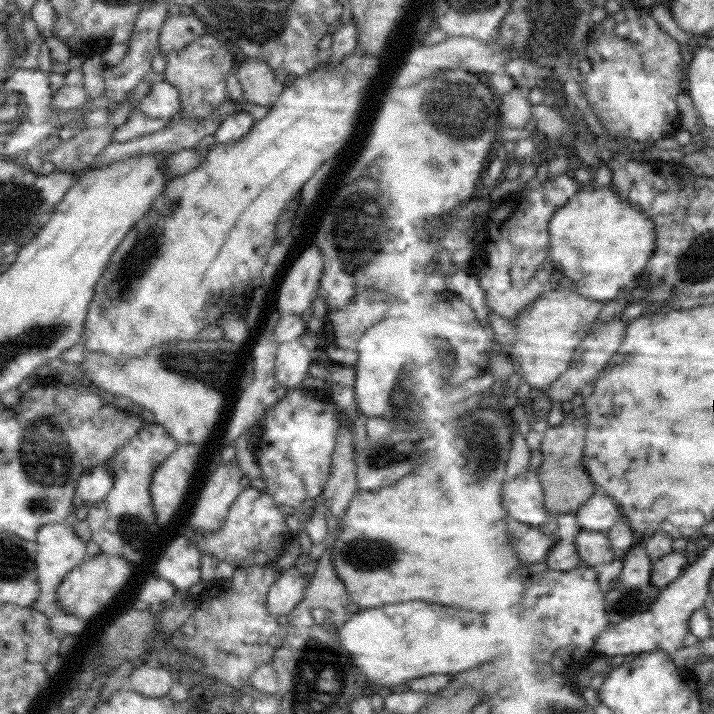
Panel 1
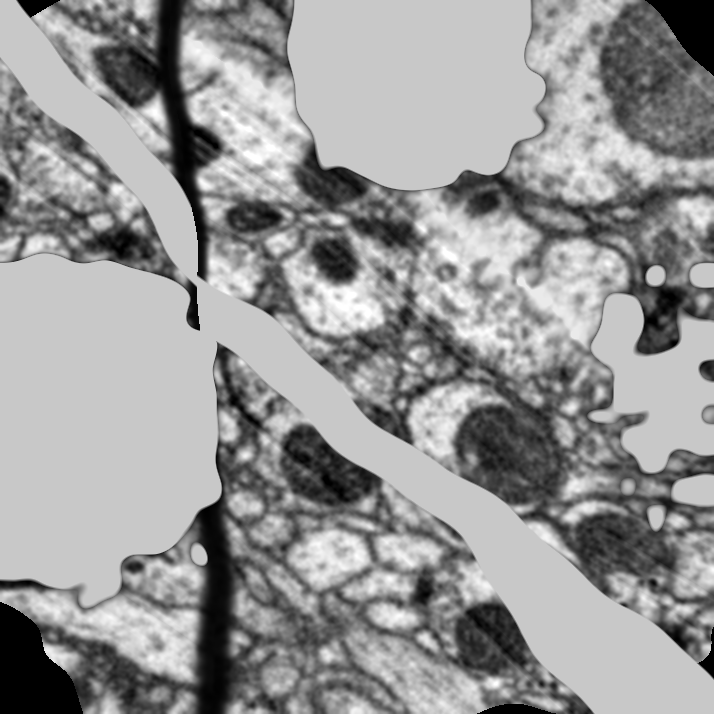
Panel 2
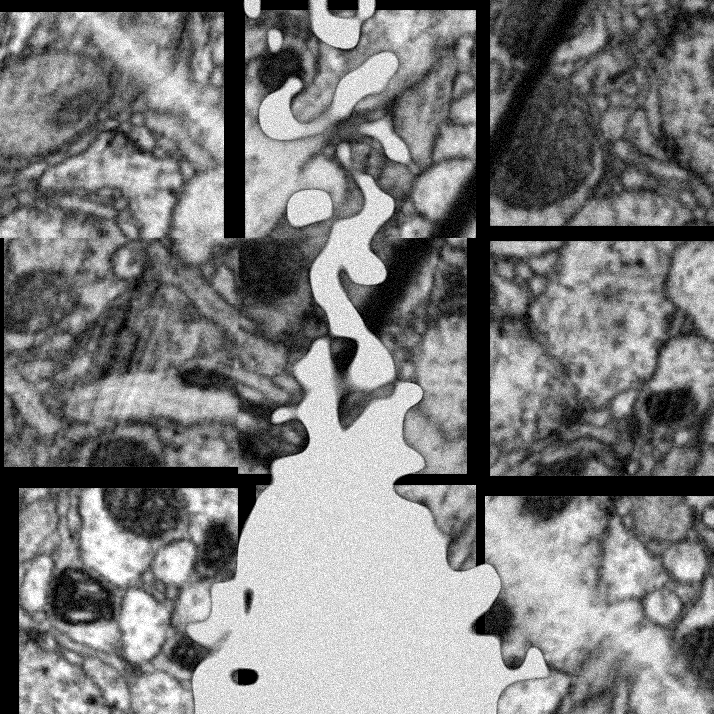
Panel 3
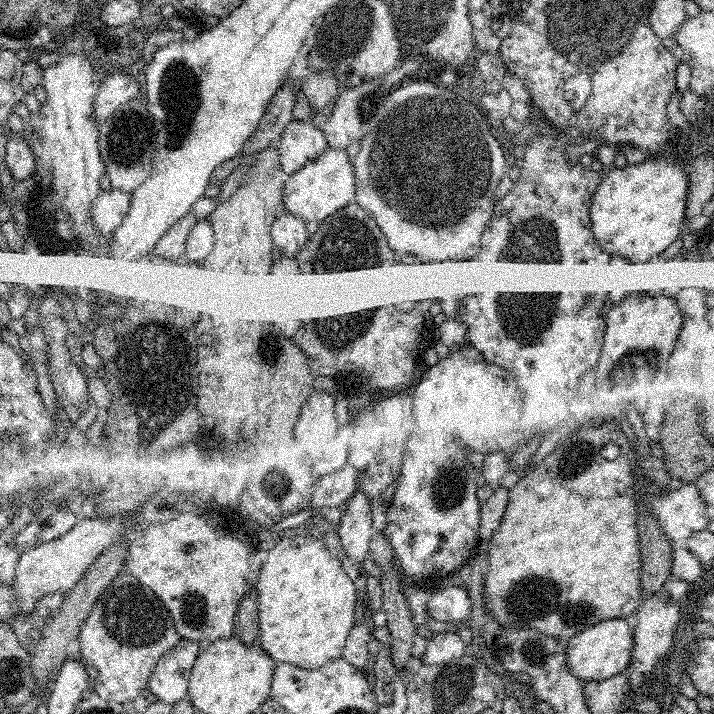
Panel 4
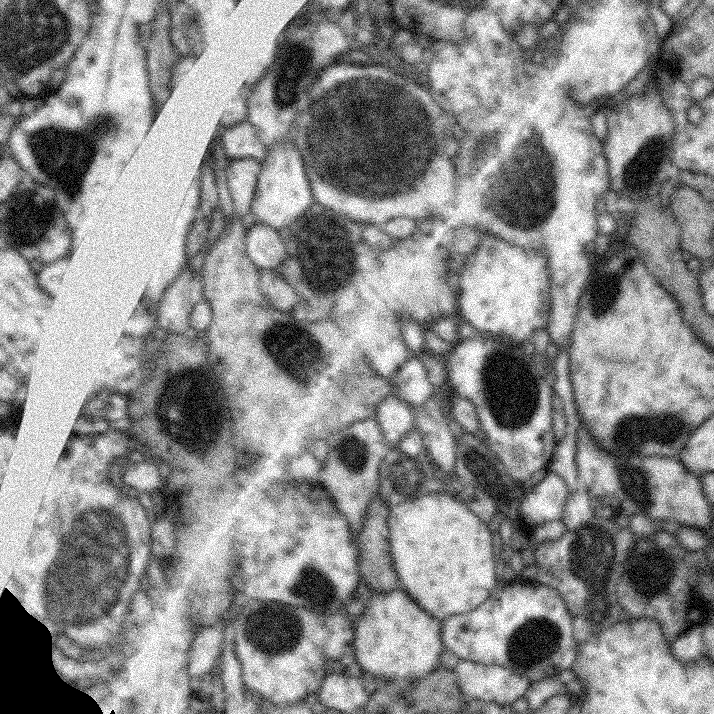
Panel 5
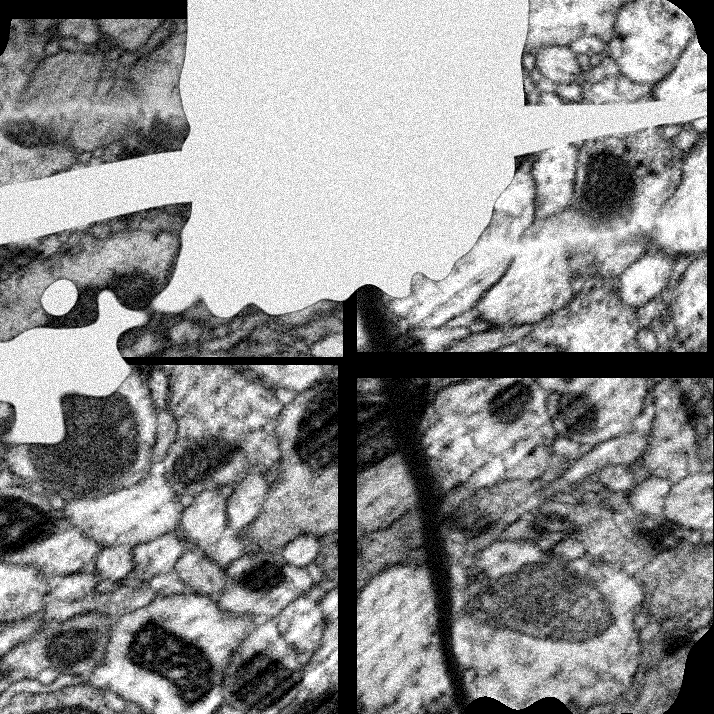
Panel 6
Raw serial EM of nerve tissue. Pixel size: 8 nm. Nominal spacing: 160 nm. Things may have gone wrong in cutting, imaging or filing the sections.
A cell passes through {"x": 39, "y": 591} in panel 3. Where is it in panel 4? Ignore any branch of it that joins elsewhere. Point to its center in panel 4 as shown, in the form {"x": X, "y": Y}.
{"x": 73, "y": 679}

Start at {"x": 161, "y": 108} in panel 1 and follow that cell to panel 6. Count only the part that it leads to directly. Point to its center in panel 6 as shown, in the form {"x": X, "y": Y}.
{"x": 300, "y": 621}

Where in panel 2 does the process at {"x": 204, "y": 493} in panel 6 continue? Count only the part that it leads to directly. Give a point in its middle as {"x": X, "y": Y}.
{"x": 274, "y": 527}

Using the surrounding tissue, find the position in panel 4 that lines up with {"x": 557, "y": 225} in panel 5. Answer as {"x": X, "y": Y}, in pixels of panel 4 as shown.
{"x": 546, "y": 362}

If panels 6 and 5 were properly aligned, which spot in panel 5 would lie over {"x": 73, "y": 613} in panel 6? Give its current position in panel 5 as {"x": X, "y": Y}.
{"x": 169, "y": 56}

